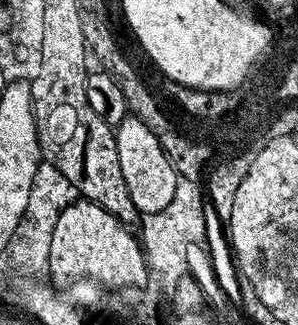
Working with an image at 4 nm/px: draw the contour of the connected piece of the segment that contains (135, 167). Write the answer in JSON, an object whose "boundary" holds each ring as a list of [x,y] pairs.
{"boundary":[[[127,116],[115,127],[118,142],[119,163],[123,170],[123,180],[130,190],[131,200],[143,216],[156,216],[162,214],[171,204],[175,196],[175,188],[179,181],[178,174],[173,170],[164,150],[158,134],[143,120]]]}

